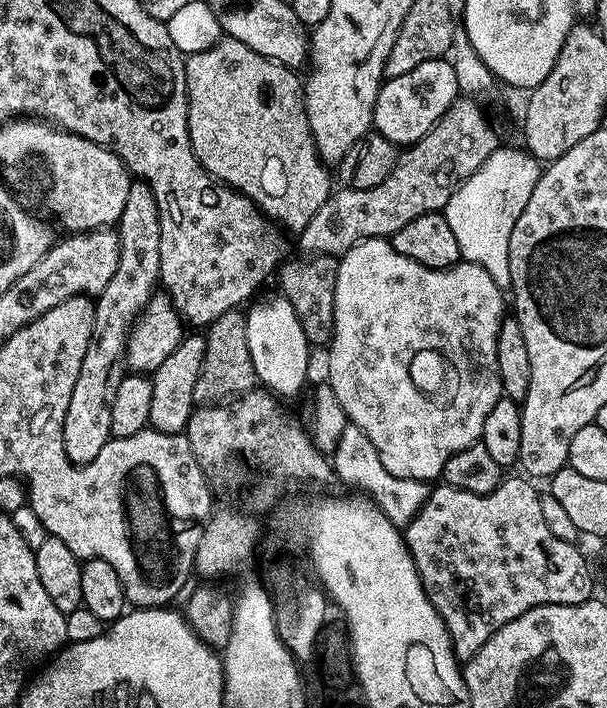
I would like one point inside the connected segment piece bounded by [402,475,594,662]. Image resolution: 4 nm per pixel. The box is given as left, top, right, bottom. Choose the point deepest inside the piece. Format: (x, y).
(484, 560)

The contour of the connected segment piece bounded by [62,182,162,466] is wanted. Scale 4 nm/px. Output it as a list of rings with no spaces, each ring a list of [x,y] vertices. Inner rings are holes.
[[[133,182],[130,194],[126,198],[126,206],[122,209],[122,218],[118,225],[120,238],[120,253],[118,254],[118,270],[114,270],[114,278],[106,282],[106,286],[95,297],[96,313],[92,336],[86,346],[86,354],[80,357],[78,378],[74,382],[74,390],[68,396],[66,418],[62,426],[62,442],[66,446],[66,458],[72,464],[86,465],[98,458],[98,450],[106,446],[113,439],[110,430],[110,408],[114,406],[114,393],[118,391],[118,382],[126,375],[126,349],[128,346],[128,329],[133,327],[136,319],[148,304],[158,288],[160,278],[160,215],[158,202],[154,202],[154,194],[150,186],[143,182]]]

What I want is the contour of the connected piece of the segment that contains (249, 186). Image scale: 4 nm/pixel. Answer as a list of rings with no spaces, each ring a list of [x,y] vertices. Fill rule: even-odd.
[[[221,38],[212,47],[191,53],[185,59],[184,73],[188,91],[190,146],[201,166],[221,184],[254,201],[273,225],[281,224],[276,226],[289,228],[292,234],[308,227],[310,218],[318,214],[322,202],[332,195],[334,176],[328,173],[329,165],[321,161],[315,148],[301,77],[296,77],[299,75],[293,69],[231,38]]]

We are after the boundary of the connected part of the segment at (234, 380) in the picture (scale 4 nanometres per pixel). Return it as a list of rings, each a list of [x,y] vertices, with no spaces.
[[[233,310],[222,314],[212,324],[207,325],[204,336],[206,358],[202,362],[202,374],[198,378],[198,386],[194,386],[194,405],[220,406],[257,387],[254,362],[250,358],[250,350],[246,342],[244,318],[243,311]]]

